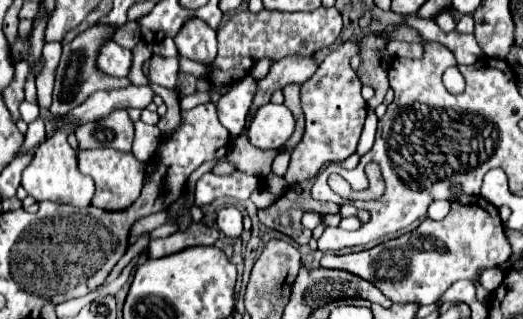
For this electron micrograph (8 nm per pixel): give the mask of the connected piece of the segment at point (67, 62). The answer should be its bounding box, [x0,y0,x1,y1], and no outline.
[51,24,131,114]

